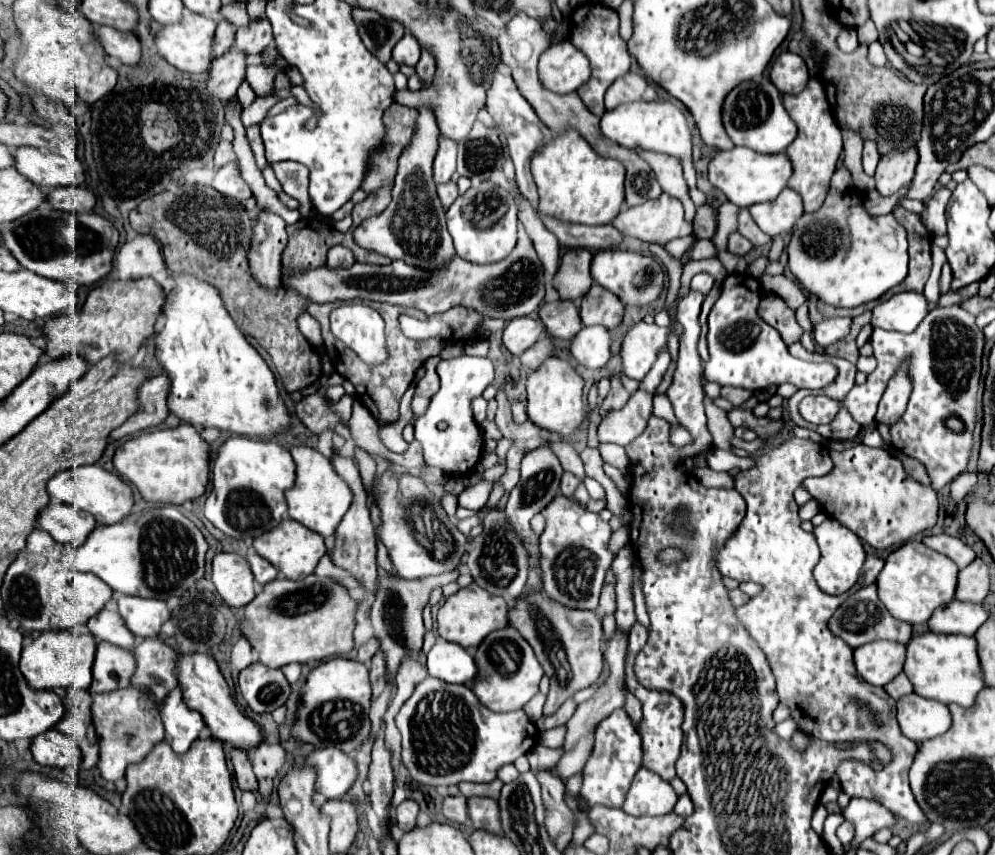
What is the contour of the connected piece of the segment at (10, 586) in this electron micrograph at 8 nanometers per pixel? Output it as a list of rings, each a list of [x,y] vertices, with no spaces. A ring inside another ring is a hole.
[[[33,529],[33,533],[27,537],[25,551],[21,551],[7,569],[7,575],[1,587],[5,613],[9,619],[17,619],[19,627],[27,633],[63,631],[63,629],[71,629],[75,625],[87,623],[93,615],[97,615],[105,607],[105,603],[113,595],[111,587],[105,585],[101,579],[97,579],[97,575],[69,571],[61,563],[61,559],[63,559],[63,545],[53,541],[49,533],[41,529]],[[31,553],[43,555],[47,563],[43,565],[41,571],[33,571],[35,577],[21,577],[21,575],[29,575],[27,557]]]

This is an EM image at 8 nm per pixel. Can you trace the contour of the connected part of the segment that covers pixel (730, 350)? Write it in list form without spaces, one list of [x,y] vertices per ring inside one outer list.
[[[739,273],[725,277],[721,297],[709,313],[709,361],[705,365],[705,379],[749,391],[781,383],[791,383],[799,389],[823,389],[833,383],[837,367],[831,363],[809,363],[793,357],[781,335],[757,315],[759,299],[761,283],[755,277]]]

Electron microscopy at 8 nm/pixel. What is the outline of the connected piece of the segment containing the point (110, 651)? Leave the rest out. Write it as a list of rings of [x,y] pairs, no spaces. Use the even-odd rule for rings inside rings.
[[[97,643],[95,663],[93,663],[93,683],[89,691],[105,693],[113,689],[123,689],[129,685],[129,679],[135,671],[133,653],[111,643]]]

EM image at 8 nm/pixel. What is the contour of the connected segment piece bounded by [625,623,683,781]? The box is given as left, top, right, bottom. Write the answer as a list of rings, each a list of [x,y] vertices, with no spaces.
[[[635,623],[629,631],[629,649],[627,649],[627,689],[641,701],[643,705],[643,721],[641,721],[641,739],[643,739],[643,765],[657,773],[661,779],[671,781],[675,779],[675,771],[673,765],[679,757],[679,747],[683,743],[683,731],[681,731],[681,723],[683,723],[683,703],[679,697],[675,697],[669,691],[649,691],[647,687],[643,687],[633,671],[633,663],[635,663],[635,655],[641,651],[641,647],[645,647],[647,643],[647,629],[639,623]]]

